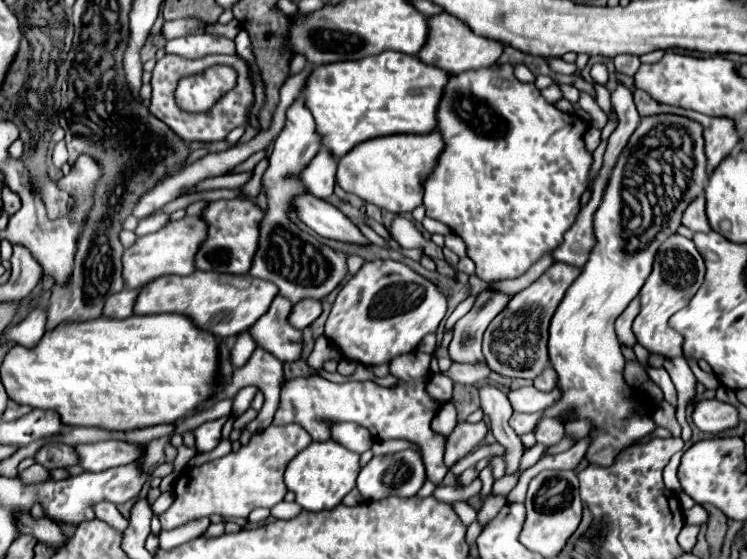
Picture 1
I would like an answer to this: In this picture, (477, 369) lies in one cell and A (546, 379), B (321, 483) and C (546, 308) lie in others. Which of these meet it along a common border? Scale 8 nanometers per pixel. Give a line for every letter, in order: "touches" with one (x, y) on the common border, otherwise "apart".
A: apart
B: apart
C: touches (489, 366)

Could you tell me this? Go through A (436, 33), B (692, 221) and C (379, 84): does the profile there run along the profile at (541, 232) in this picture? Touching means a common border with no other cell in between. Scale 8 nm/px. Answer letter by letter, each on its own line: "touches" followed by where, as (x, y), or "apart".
A: touches (473, 68)
B: apart
C: touches (438, 101)

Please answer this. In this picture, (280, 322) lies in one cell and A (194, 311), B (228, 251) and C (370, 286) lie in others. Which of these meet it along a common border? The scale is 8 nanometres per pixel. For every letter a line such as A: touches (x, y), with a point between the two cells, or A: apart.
A: touches (265, 311)
B: apart
C: apart

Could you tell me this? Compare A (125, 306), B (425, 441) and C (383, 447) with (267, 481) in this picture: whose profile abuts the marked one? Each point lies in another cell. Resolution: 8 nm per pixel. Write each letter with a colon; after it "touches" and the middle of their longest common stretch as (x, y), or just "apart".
A: apart
B: touches (296, 425)
C: apart

